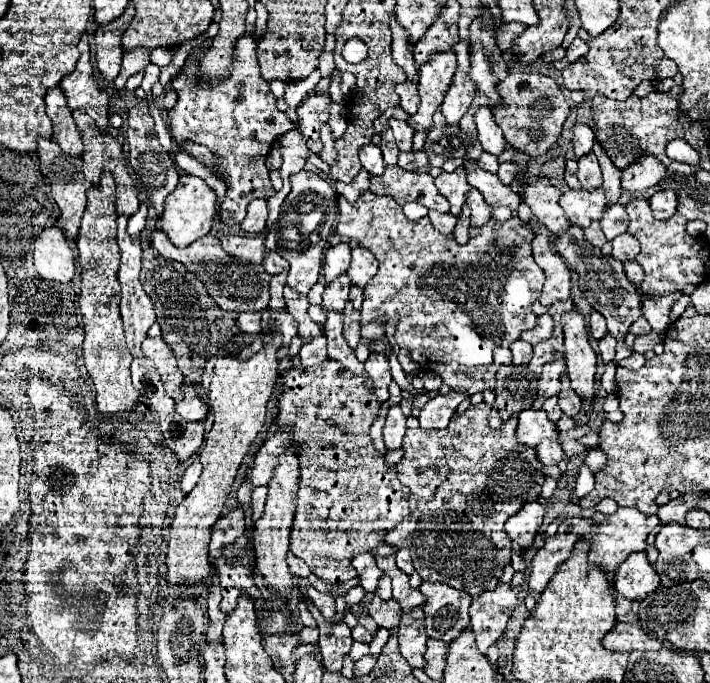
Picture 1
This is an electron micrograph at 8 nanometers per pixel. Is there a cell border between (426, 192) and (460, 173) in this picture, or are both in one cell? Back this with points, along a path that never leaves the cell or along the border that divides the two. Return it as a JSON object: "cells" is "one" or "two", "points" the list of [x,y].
{"cells":"two","points":[[434,179],[434,185],[436,186],[436,189],[438,189],[438,191],[448,200],[448,203],[450,204],[450,212]]}

